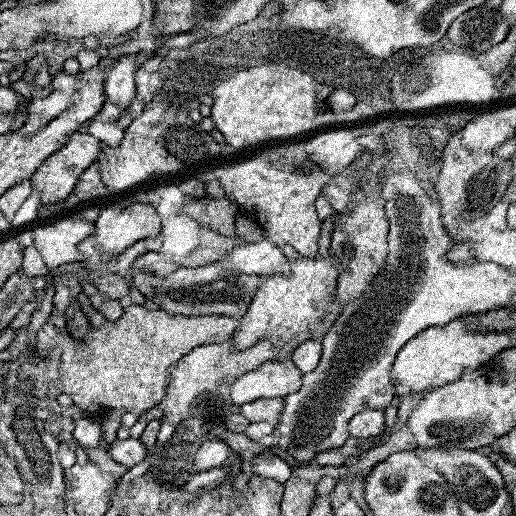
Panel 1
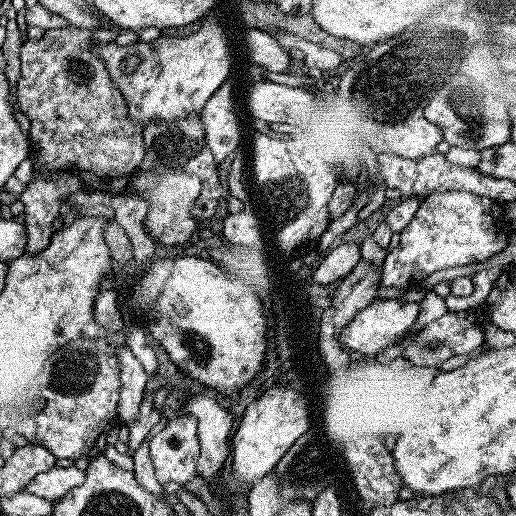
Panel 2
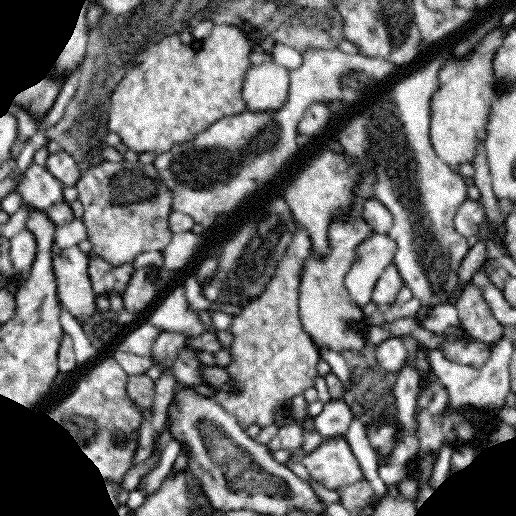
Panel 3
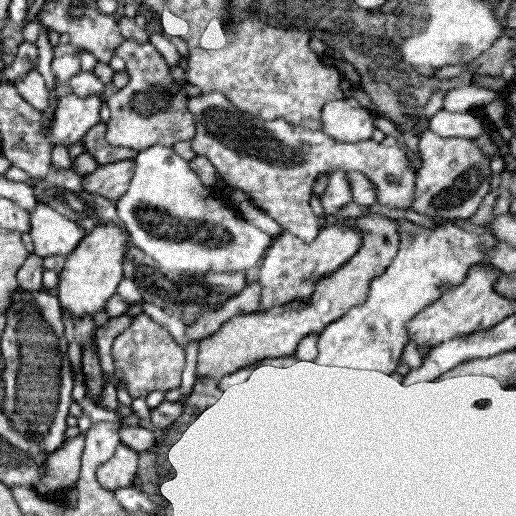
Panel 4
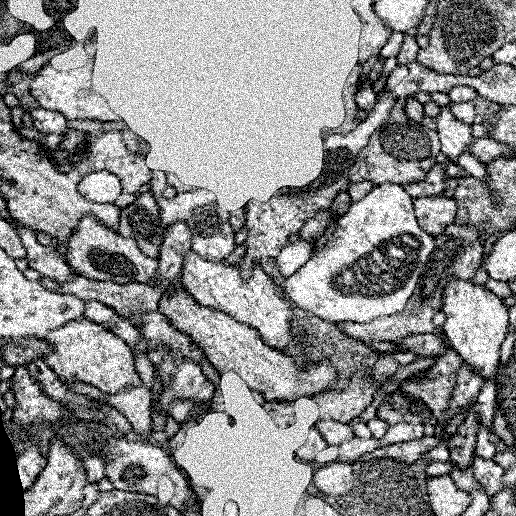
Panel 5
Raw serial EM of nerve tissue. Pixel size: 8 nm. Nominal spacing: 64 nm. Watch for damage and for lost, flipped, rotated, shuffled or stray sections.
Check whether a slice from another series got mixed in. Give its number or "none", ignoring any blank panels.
2

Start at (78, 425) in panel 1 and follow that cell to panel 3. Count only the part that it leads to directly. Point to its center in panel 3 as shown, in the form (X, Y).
(289, 437)

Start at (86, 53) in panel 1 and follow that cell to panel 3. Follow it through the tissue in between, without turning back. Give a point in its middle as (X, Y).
(10, 203)

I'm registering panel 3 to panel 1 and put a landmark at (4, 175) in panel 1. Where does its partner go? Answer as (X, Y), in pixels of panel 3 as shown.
(43, 346)

